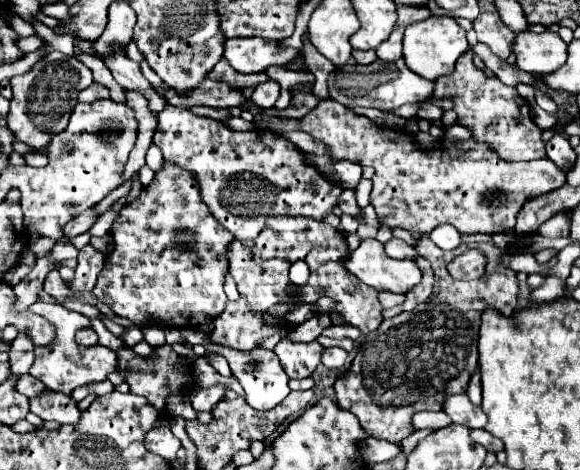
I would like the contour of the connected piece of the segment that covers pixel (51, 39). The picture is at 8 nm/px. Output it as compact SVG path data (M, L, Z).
M38 21L32 22L32 25L36 34L42 37L51 49L62 51L64 55L70 55L70 57L76 57L76 53L74 53L74 38L71 35L58 36L52 29Z

